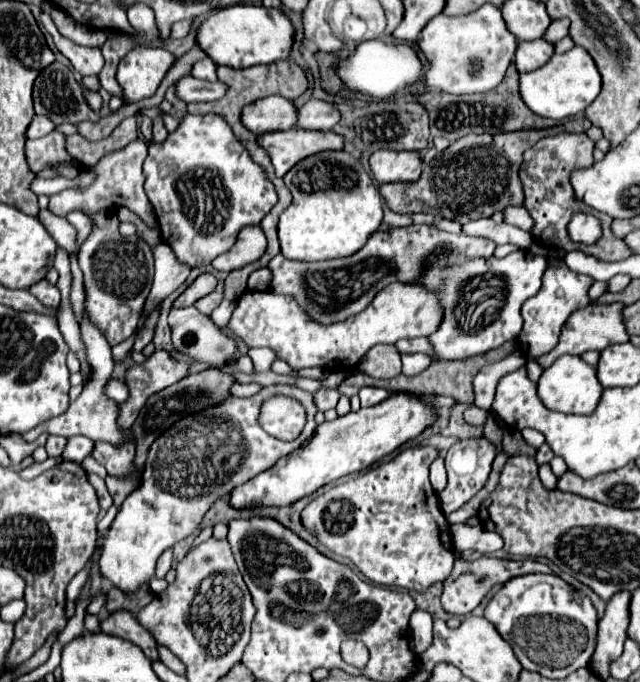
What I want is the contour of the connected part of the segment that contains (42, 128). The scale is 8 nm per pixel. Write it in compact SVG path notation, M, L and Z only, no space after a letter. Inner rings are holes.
M35 115L31 125L29 125L29 129L27 129L27 137L37 139L37 137L43 137L43 135L49 135L53 129L55 129L55 123L51 119Z

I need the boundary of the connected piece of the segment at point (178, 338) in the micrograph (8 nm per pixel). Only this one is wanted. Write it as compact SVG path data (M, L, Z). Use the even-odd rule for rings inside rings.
M183 307L183 309L171 309L169 313L169 327L171 327L171 341L173 347L189 357L191 361L207 363L215 369L221 369L235 361L233 355L237 355L239 345L233 337L229 337L223 329L219 329L207 315L201 315L195 307Z

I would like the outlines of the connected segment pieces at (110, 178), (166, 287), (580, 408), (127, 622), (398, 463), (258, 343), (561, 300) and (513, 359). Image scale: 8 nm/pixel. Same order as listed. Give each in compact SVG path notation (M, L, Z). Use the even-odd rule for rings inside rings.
M135 139L133 143L129 143L125 149L121 151L113 151L109 155L105 155L95 167L93 171L97 173L97 179L91 187L85 187L85 189L65 189L53 197L49 197L49 211L59 215L59 217L65 217L69 211L87 211L87 213L97 213L97 211L103 211L103 209L109 209L109 211L117 211L119 207L129 207L131 211L135 211L149 227L155 227L157 225L157 219L155 219L155 213L153 213L153 207L143 191L143 161L147 157L147 143L141 141L141 139ZM115 169L121 171L119 179L115 177Z
M159 243L157 247L153 247L153 255L155 255L155 281L145 305L145 313L151 311L155 303L163 301L169 293L173 293L179 285L183 285L191 271L175 259L175 253L171 253L171 247L167 247L167 243Z
M575 355L559 357L549 369L543 371L537 385L539 385L539 397L545 403L545 407L561 413L589 415L599 405L599 399L603 393L603 385L595 377L595 367L587 365L581 357L575 357Z
M117 611L117 613L111 615L111 619L103 619L101 621L101 631L107 633L107 635L115 635L115 637L121 637L121 639L127 639L127 641L135 643L137 647L143 649L143 653L151 661L159 661L155 639L149 635L147 629L143 629L137 623L137 619L129 611Z
M429 445L403 449L391 461L315 497L303 509L301 521L325 547L349 557L369 581L427 591L433 583L447 579L453 569L449 523L429 483L429 465L435 457L437 449Z
M391 283L365 311L333 325L319 325L311 321L289 295L275 295L271 291L245 291L239 297L237 309L233 311L229 329L249 347L271 347L277 351L279 359L287 361L293 369L323 367L329 371L345 371L353 369L373 345L431 335L437 331L441 321L443 307L439 289L429 291L417 283Z
M561 263L559 267L547 267L547 271L543 275L541 291L535 297L531 297L521 309L525 323L519 333L519 345L521 345L521 351L525 357L537 359L537 357L549 353L551 349L555 349L555 345L559 343L559 331L561 331L563 323L567 321L567 317L573 311L583 309L591 303L591 299L587 295L591 283L593 283L591 277L573 273L565 263Z
M513 353L509 357L505 357L503 361L497 361L493 365L485 365L473 381L475 387L475 405L489 411L493 405L493 397L495 397L495 387L499 383L499 379L515 369L519 369L527 359L521 353Z

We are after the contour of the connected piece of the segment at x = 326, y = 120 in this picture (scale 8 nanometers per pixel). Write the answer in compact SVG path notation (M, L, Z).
M311 99L299 109L299 127L329 131L341 119L339 109L331 101Z

